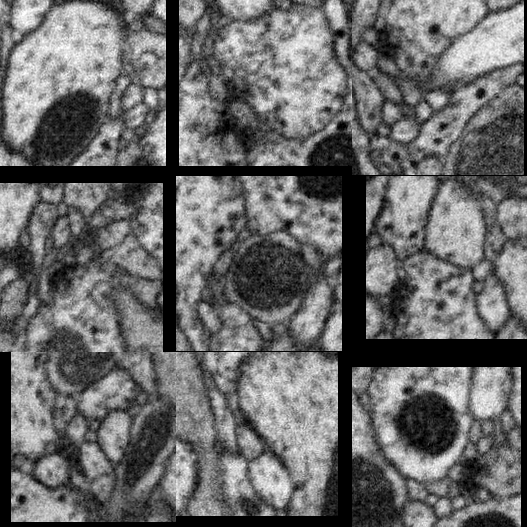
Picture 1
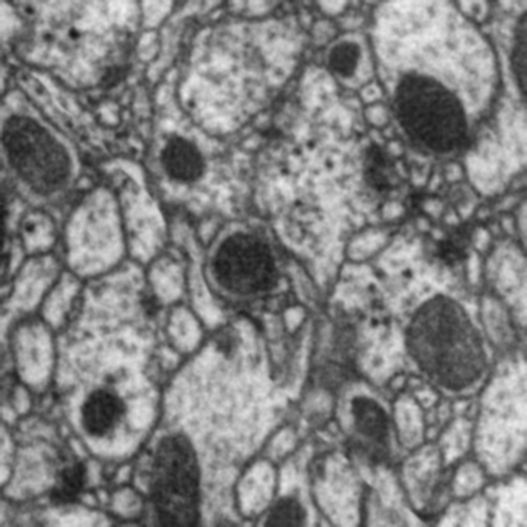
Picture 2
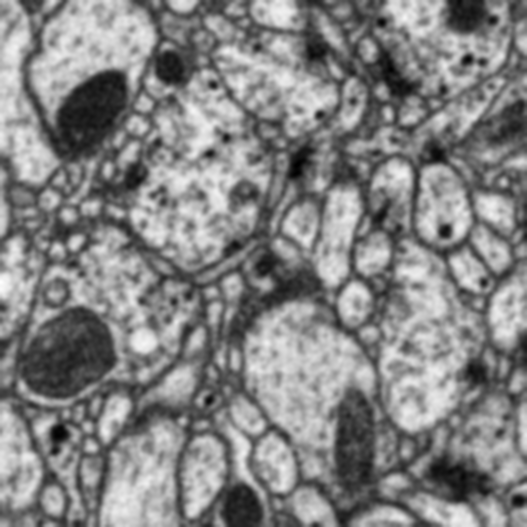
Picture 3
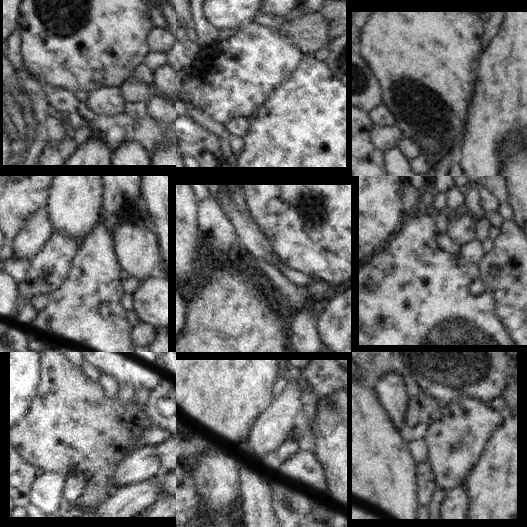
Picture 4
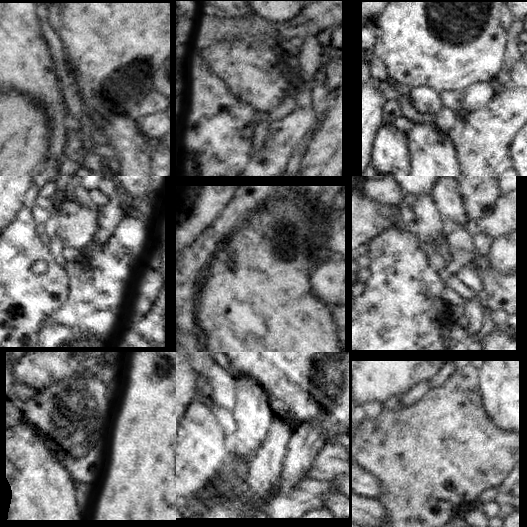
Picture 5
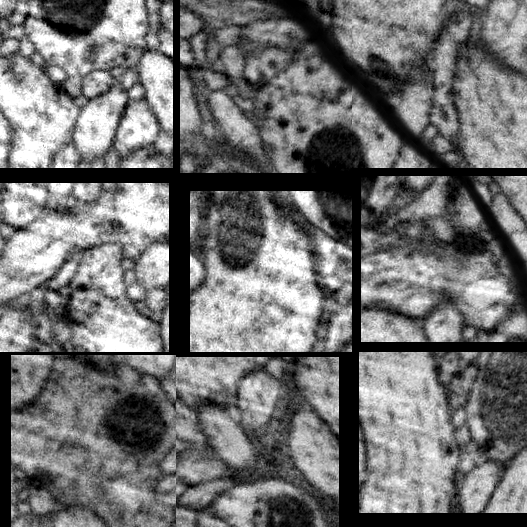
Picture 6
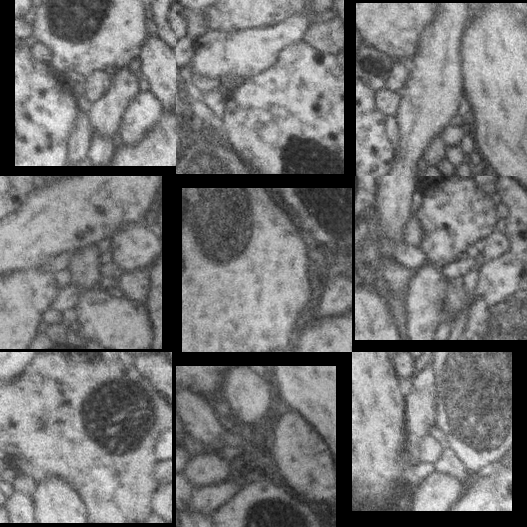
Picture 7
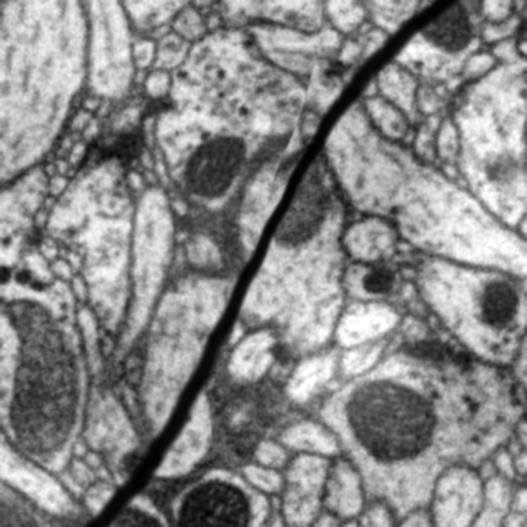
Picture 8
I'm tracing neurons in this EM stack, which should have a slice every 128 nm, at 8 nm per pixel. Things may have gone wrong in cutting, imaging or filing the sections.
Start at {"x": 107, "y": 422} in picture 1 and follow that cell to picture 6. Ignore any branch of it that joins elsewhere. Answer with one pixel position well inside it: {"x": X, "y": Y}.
{"x": 444, "y": 323}

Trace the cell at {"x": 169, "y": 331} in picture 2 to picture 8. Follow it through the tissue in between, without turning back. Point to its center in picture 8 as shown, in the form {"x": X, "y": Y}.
{"x": 369, "y": 240}

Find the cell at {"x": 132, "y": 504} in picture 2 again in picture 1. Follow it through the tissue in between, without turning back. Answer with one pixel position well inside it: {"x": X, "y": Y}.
{"x": 417, "y": 518}

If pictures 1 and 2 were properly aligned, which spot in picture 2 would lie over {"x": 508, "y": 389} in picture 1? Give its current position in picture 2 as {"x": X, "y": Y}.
{"x": 22, "y": 384}

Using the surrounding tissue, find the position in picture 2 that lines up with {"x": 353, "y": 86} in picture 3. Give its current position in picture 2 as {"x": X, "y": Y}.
{"x": 163, "y": 76}

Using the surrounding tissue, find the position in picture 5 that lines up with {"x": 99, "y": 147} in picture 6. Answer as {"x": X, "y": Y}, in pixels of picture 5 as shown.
{"x": 428, "y": 160}

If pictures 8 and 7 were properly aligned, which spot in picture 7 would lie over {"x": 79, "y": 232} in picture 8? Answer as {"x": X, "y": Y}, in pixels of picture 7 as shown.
{"x": 465, "y": 227}

